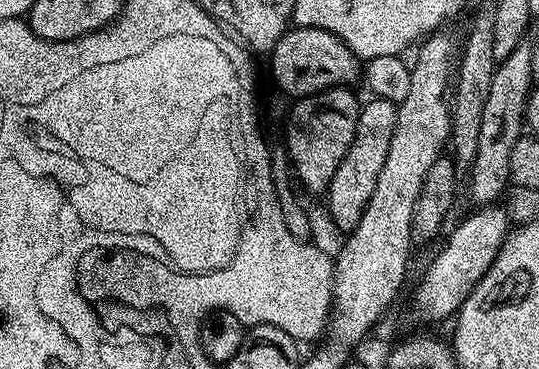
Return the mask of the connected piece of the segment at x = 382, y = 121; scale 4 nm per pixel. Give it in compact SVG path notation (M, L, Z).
M378 98L369 100L368 104L366 101L360 107L353 142L337 166L337 174L333 174L333 182L325 193L331 220L343 234L351 233L357 222L361 222L361 214L365 214L365 206L369 198L373 198L373 186L377 186L377 178L381 178L381 166L385 166L385 157L389 155L389 142L393 142L397 104Z

